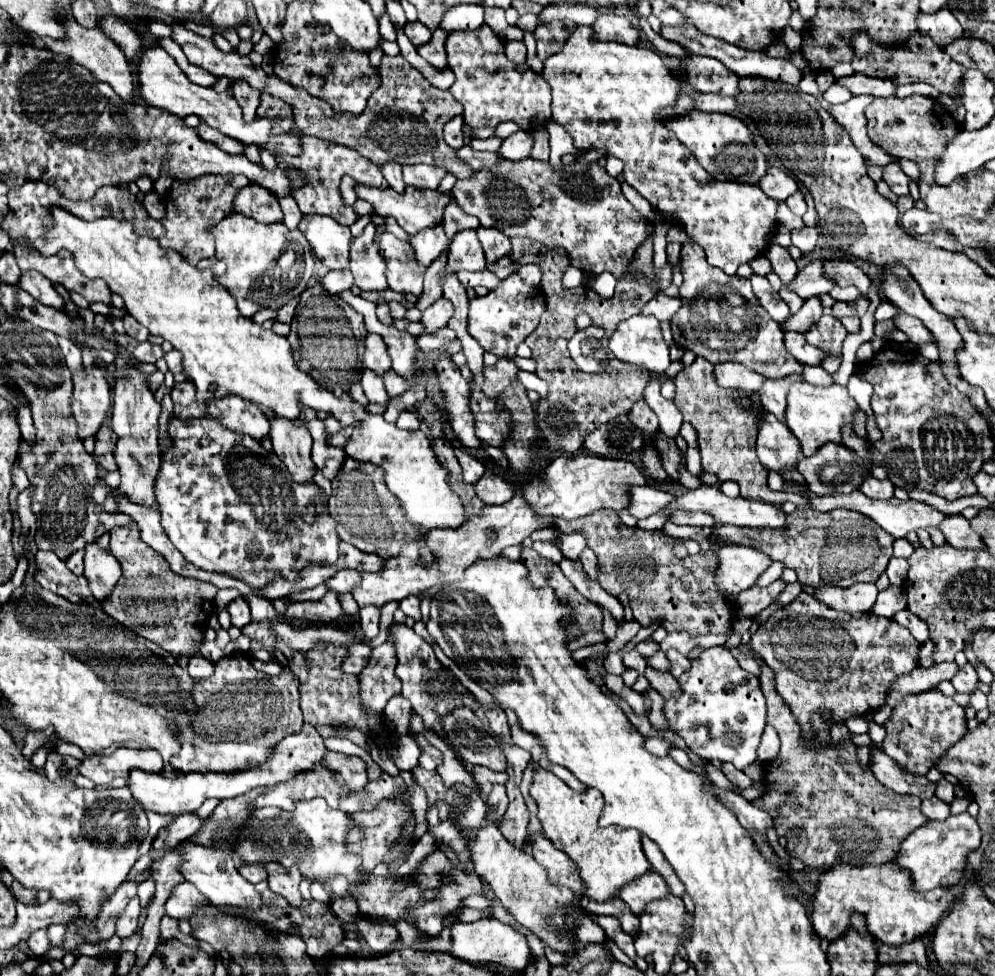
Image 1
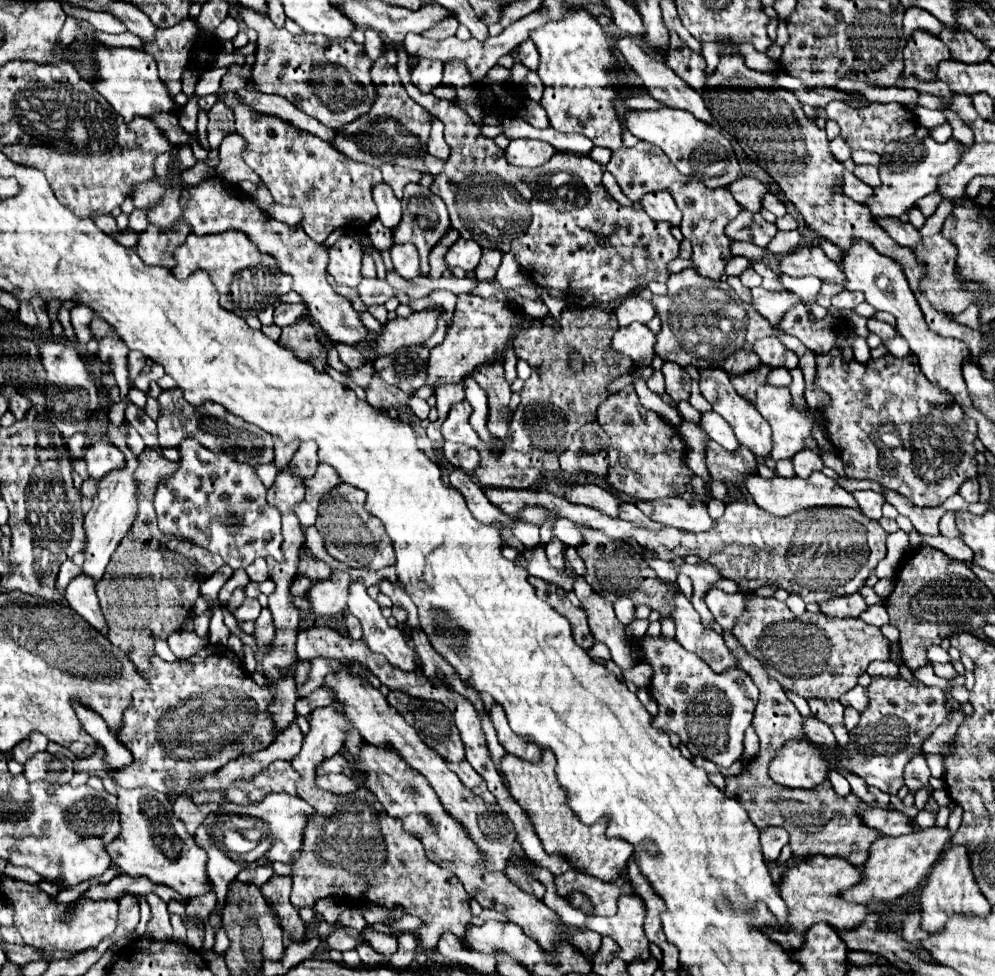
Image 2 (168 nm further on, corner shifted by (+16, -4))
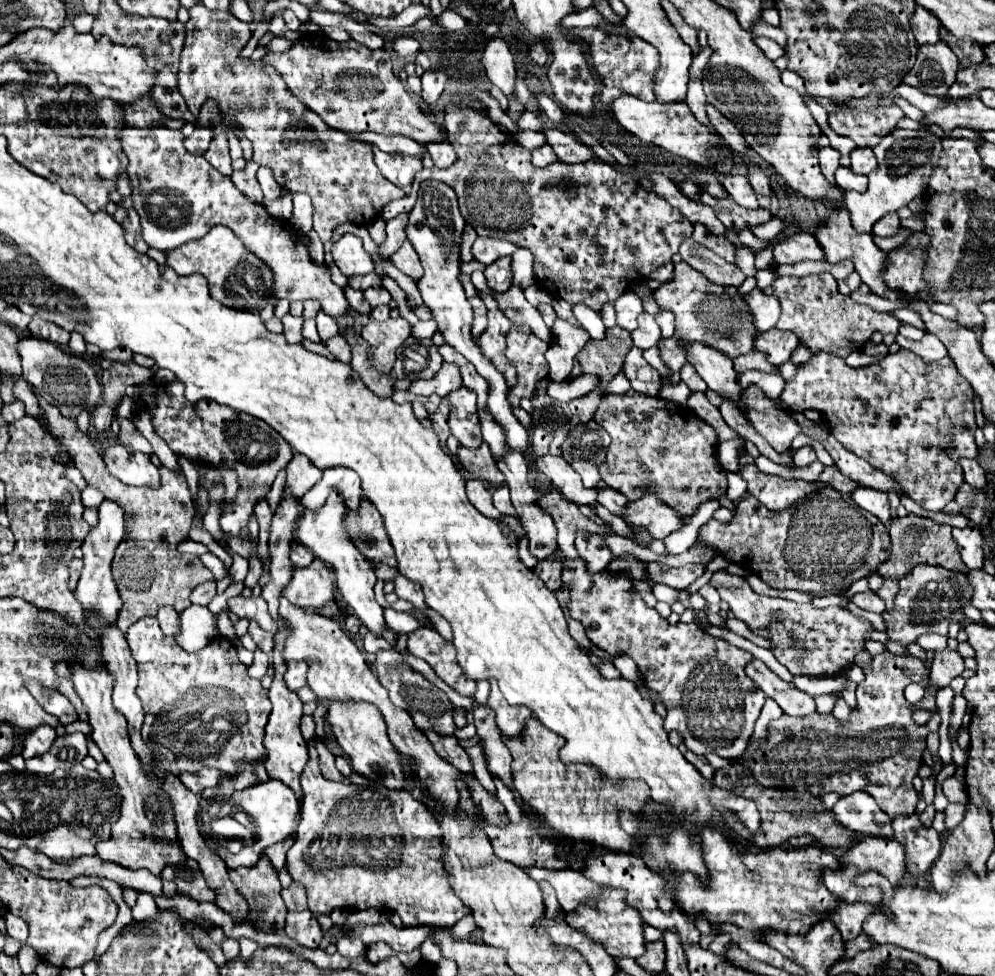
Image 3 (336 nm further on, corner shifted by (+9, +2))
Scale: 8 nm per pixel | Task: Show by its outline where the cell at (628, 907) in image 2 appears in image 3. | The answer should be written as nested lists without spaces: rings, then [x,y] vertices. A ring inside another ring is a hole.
[[[605,888],[605,892],[601,894],[595,908],[581,906],[577,912],[567,916],[567,922],[571,926],[575,926],[577,930],[585,930],[591,940],[607,946],[607,952],[611,956],[639,958],[645,954],[645,938],[643,938],[645,924],[643,924],[641,916],[627,904],[625,894],[619,888]]]

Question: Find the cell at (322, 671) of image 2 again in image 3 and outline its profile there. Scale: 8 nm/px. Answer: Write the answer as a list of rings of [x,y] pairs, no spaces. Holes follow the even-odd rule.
[[[287,662],[285,682],[291,690],[301,690],[307,686],[307,662]]]

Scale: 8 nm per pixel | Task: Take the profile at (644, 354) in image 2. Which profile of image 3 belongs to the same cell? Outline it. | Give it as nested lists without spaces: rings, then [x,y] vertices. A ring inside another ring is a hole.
[[[643,312],[639,316],[639,326],[631,332],[631,338],[633,338],[633,344],[637,348],[647,350],[647,348],[653,348],[661,342],[661,328],[659,328],[659,324],[655,322],[653,316]]]

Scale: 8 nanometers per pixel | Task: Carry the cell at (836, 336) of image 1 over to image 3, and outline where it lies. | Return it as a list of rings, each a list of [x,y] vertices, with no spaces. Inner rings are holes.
[[[899,350],[895,354],[887,354],[881,362],[863,368],[851,368],[845,364],[845,360],[835,358],[835,354],[815,354],[809,362],[799,366],[791,380],[787,380],[779,400],[793,412],[805,412],[809,408],[821,412],[829,432],[849,452],[893,476],[903,486],[905,494],[919,502],[925,510],[943,510],[963,484],[963,468],[959,466],[959,458],[979,456],[975,444],[977,424],[973,398],[975,394],[971,386],[959,376],[949,356],[929,364],[923,362],[919,354],[911,354],[911,350]],[[955,428],[961,430],[961,436],[955,434]],[[941,462],[947,470],[941,468]]]

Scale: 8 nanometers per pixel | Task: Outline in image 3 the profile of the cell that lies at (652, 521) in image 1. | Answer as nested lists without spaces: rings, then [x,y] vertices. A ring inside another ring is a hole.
[[[645,494],[643,498],[629,502],[623,518],[627,524],[645,526],[659,540],[675,530],[681,530],[687,524],[687,518],[679,518],[679,514],[675,514],[671,506],[663,506],[655,494]]]

